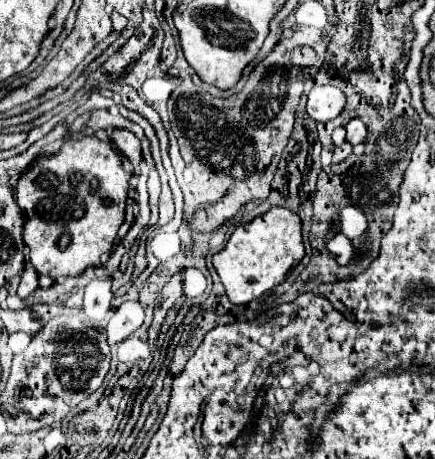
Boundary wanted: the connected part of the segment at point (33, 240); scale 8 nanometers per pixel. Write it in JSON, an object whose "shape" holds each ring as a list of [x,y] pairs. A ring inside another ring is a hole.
{"shape":[[[95,135],[69,139],[55,155],[43,157],[27,167],[17,183],[17,203],[25,215],[23,241],[29,247],[29,261],[39,275],[77,277],[87,267],[99,265],[101,257],[115,245],[115,235],[125,217],[125,199],[129,189],[129,173],[121,167],[121,157],[111,141],[101,141]]]}

